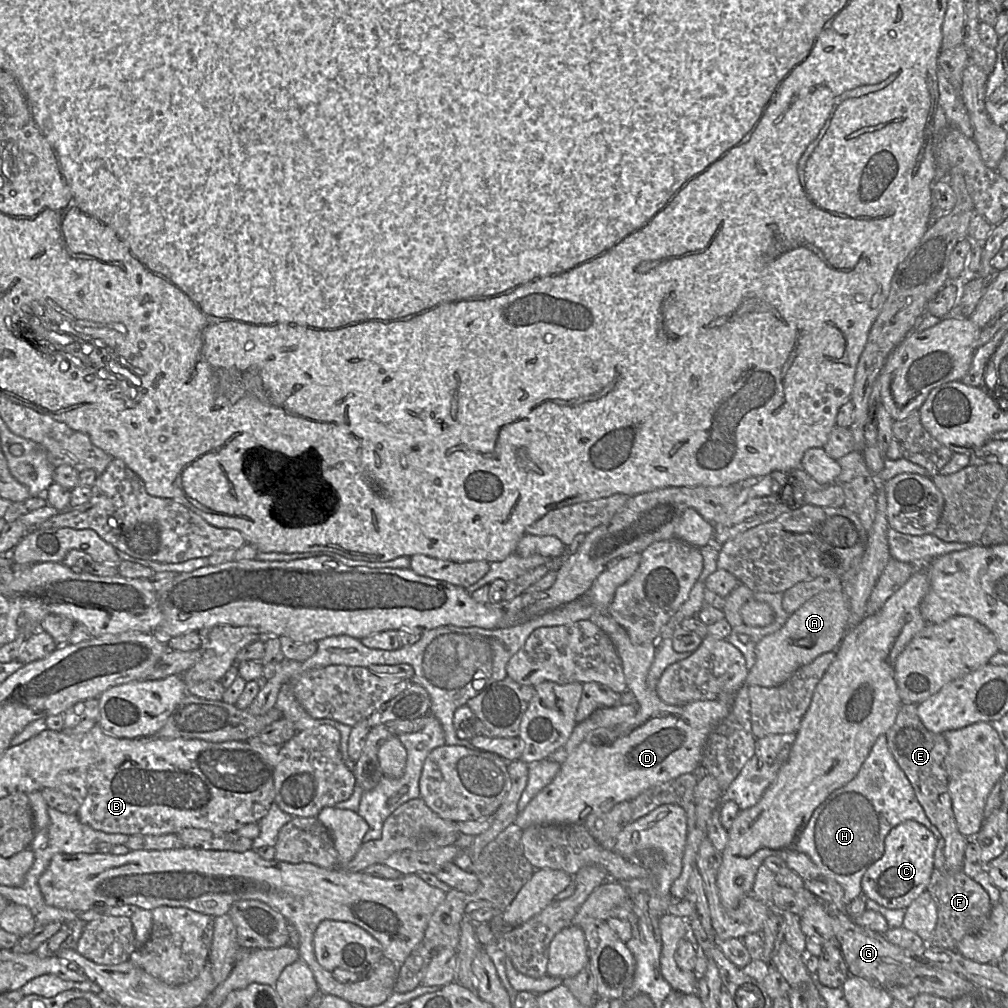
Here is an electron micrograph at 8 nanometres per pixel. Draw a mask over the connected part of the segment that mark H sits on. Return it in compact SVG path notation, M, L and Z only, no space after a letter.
M880 735L869 755L852 780L832 792L816 808L806 827L800 832L793 844L793 849L806 854L820 871L823 879L838 882L844 890L844 908L862 894L861 880L870 865L884 854L884 841L894 827L907 820L914 820L927 827L935 837L942 838L938 829L931 824L918 802L914 789L891 754L886 735Z

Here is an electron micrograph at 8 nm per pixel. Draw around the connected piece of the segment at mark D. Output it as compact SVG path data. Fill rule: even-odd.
M596 612L589 620L603 630L611 639L622 661L627 690L636 698L637 712L627 721L610 728L598 728L590 732L560 765L554 779L546 785L515 818L521 829L540 824L584 823L590 816L602 814L622 801L632 801L643 791L662 784L701 765L702 752L710 732L730 713L732 699L700 700L683 705L663 702L647 685L647 673L655 657L655 646L651 643L635 644L627 631L605 612ZM593 736L602 741L601 746L590 743Z

